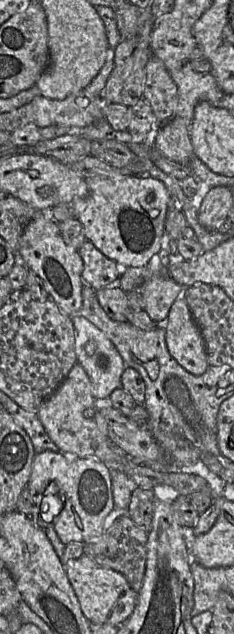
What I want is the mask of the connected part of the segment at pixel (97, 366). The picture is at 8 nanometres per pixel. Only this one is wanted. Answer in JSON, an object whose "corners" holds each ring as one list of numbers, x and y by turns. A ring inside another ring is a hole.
{"corners":[[76,314,71,318,75,328,77,362,83,366,91,380,94,397,100,403,106,402,113,390,122,387,121,376,126,364,115,345,103,331,80,314]]}

